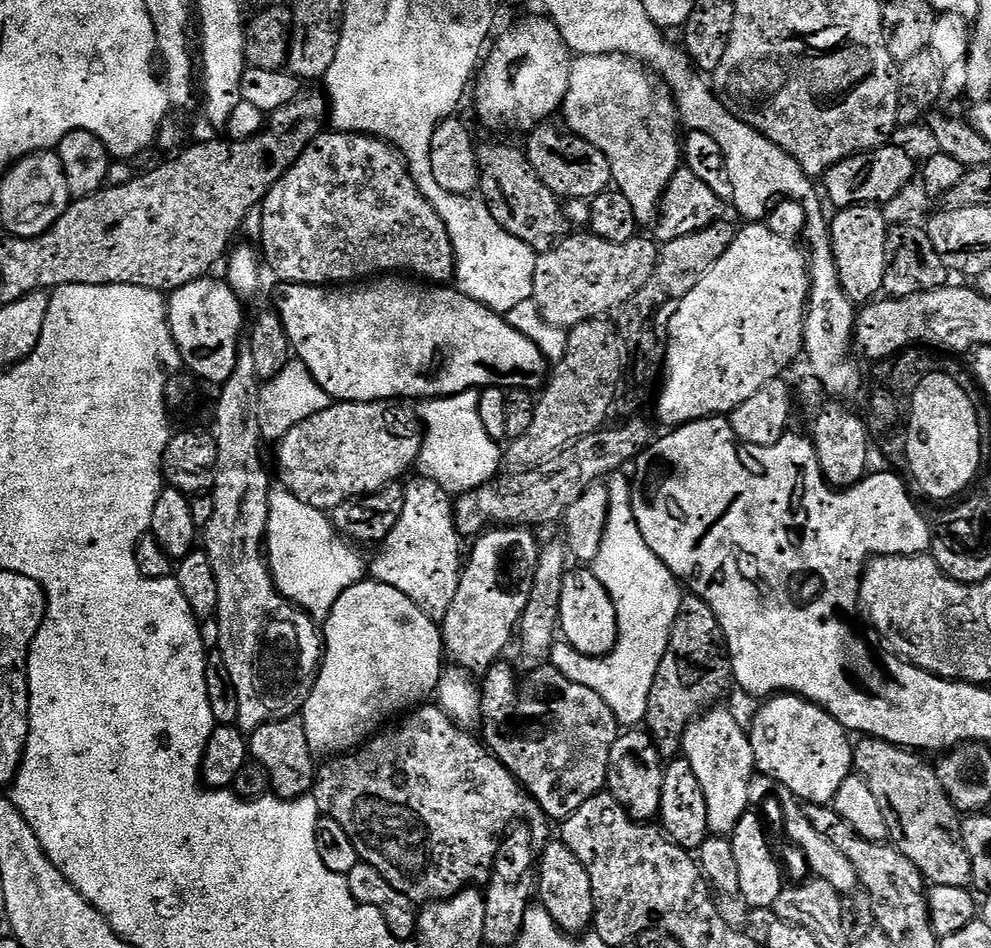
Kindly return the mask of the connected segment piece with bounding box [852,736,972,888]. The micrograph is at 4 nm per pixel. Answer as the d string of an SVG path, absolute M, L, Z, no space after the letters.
M864 736L855 741L852 750L852 767L855 775L860 776L866 786L874 793L874 799L886 818L888 840L924 875L925 881L932 886L958 886L968 888L972 883L972 867L970 854L966 854L966 846L962 842L961 813L950 802L942 782L936 776L935 767L927 764L915 751L900 748L877 736Z

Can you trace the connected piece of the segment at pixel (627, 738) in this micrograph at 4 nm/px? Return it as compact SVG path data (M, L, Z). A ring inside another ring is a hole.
M647 730L621 731L610 750L606 791L632 815L633 820L651 821L660 814L665 767L665 761L660 755L660 749L656 747L656 741L653 740L651 732Z

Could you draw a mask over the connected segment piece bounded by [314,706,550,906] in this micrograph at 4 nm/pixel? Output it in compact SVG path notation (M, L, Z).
M428 706L409 711L397 728L385 727L351 754L334 756L321 763L314 785L321 813L334 818L350 834L350 842L354 842L361 861L374 866L394 890L406 894L418 906L463 892L475 885L475 880L487 881L492 875L498 841L510 826L523 821L520 820L523 816L529 820L533 841L544 842L550 836L548 817L516 781L512 771L477 737L476 741L471 731L453 724L443 708L424 707Z

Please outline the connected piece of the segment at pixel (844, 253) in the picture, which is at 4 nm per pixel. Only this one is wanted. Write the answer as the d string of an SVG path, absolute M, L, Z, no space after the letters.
M854 204L851 208L841 208L830 220L830 235L832 238L832 253L838 266L838 278L845 294L852 303L863 306L879 297L884 290L884 275L886 274L886 238L890 225L879 207L870 204Z

